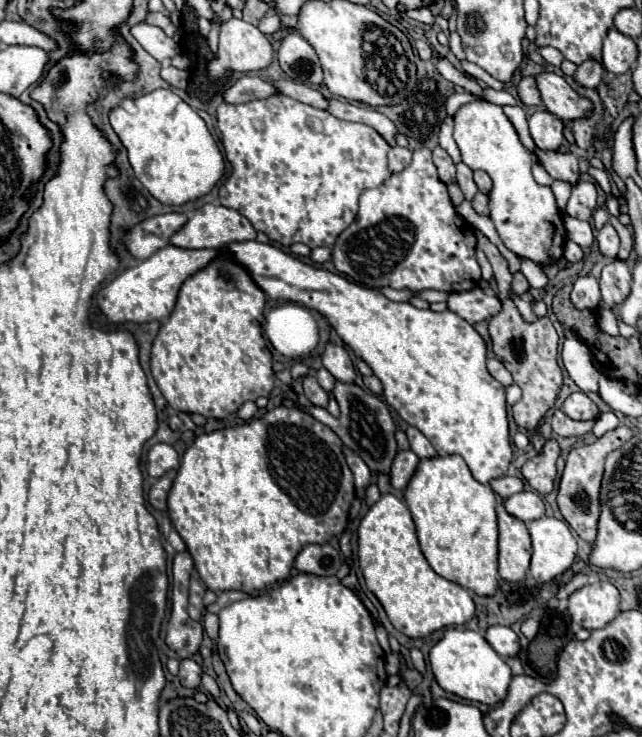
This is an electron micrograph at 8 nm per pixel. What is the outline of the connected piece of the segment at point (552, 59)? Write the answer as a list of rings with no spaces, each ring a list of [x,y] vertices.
[[[543,46],[539,52],[541,52],[541,56],[543,56],[543,60],[545,60],[545,62],[549,62],[549,64],[553,64],[553,66],[561,66],[563,56],[561,56],[561,52],[559,52],[557,48]]]

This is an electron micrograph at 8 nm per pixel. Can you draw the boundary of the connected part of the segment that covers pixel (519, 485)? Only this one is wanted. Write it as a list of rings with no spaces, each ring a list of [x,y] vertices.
[[[503,476],[503,478],[493,480],[493,482],[491,482],[491,488],[493,488],[493,492],[497,492],[501,498],[509,498],[509,496],[525,490],[523,482],[521,482],[519,478],[511,478],[511,476]]]

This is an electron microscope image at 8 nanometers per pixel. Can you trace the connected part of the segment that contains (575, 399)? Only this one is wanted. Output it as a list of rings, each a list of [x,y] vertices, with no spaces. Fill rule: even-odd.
[[[583,392],[571,394],[563,404],[563,412],[573,420],[595,420],[599,416],[597,406]]]

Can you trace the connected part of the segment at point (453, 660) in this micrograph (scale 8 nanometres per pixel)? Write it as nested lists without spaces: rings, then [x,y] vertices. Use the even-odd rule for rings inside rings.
[[[447,628],[443,638],[431,648],[429,664],[437,684],[459,698],[483,702],[487,706],[499,704],[511,682],[511,668],[503,662],[503,658],[487,644],[487,640],[473,630]]]

